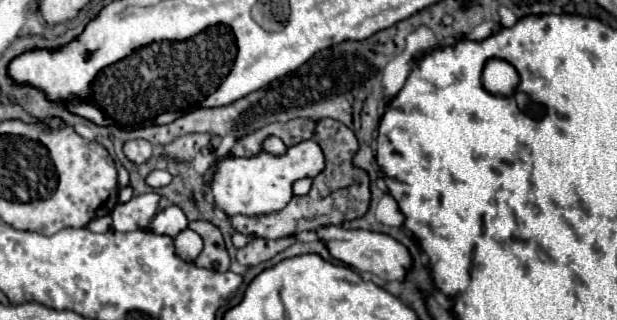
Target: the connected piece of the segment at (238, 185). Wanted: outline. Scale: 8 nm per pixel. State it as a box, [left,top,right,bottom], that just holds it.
[211,140,325,218]

